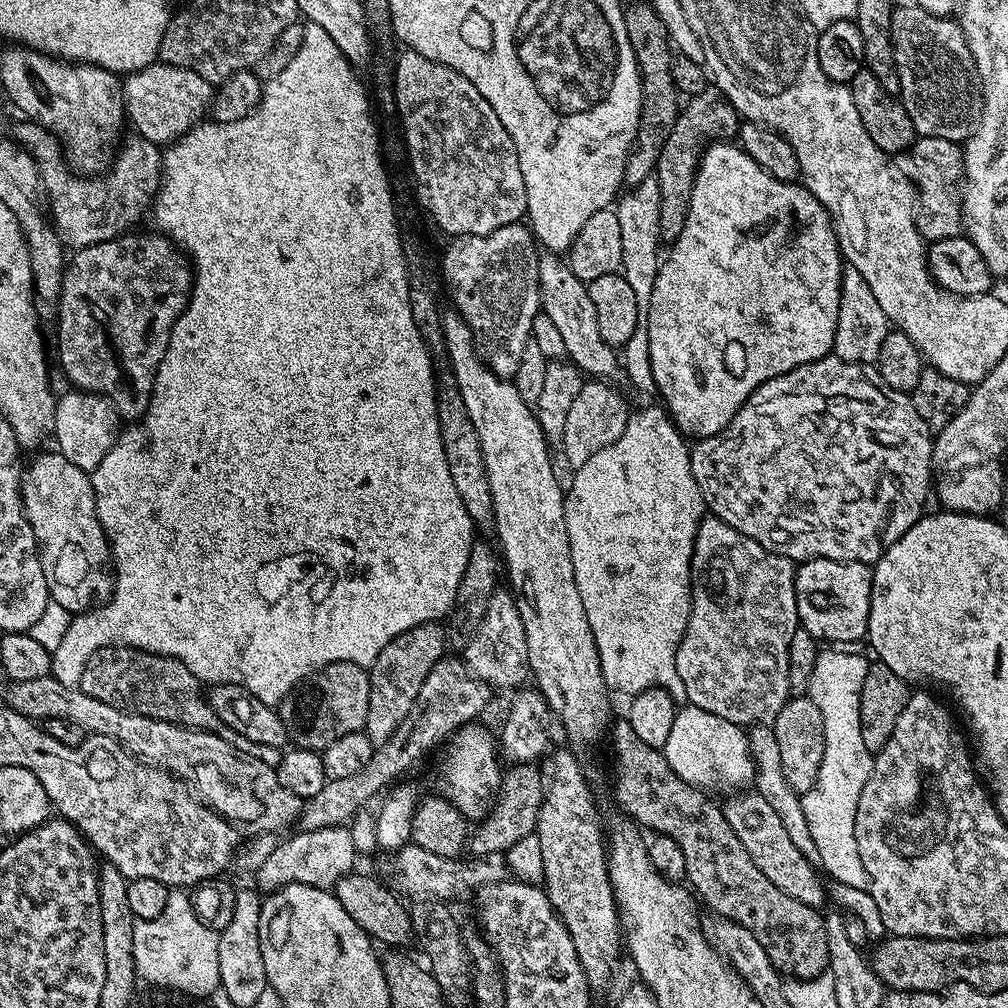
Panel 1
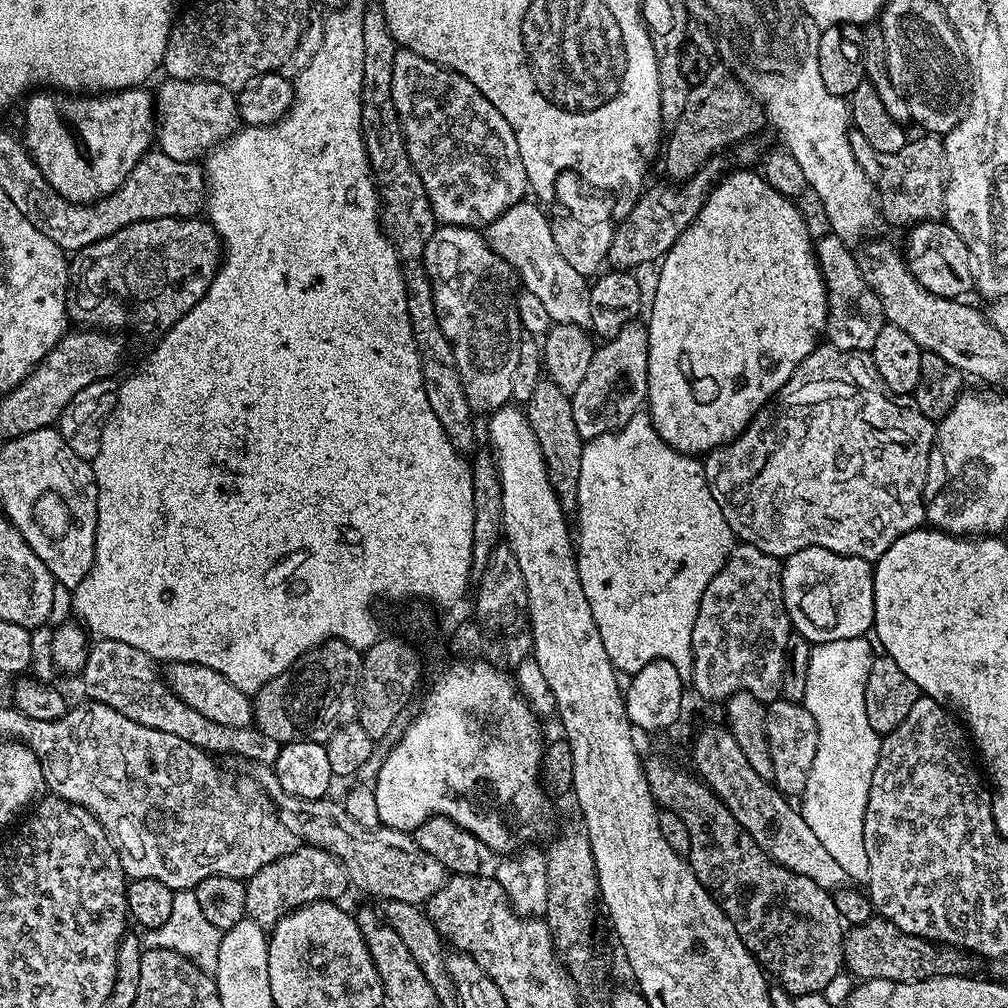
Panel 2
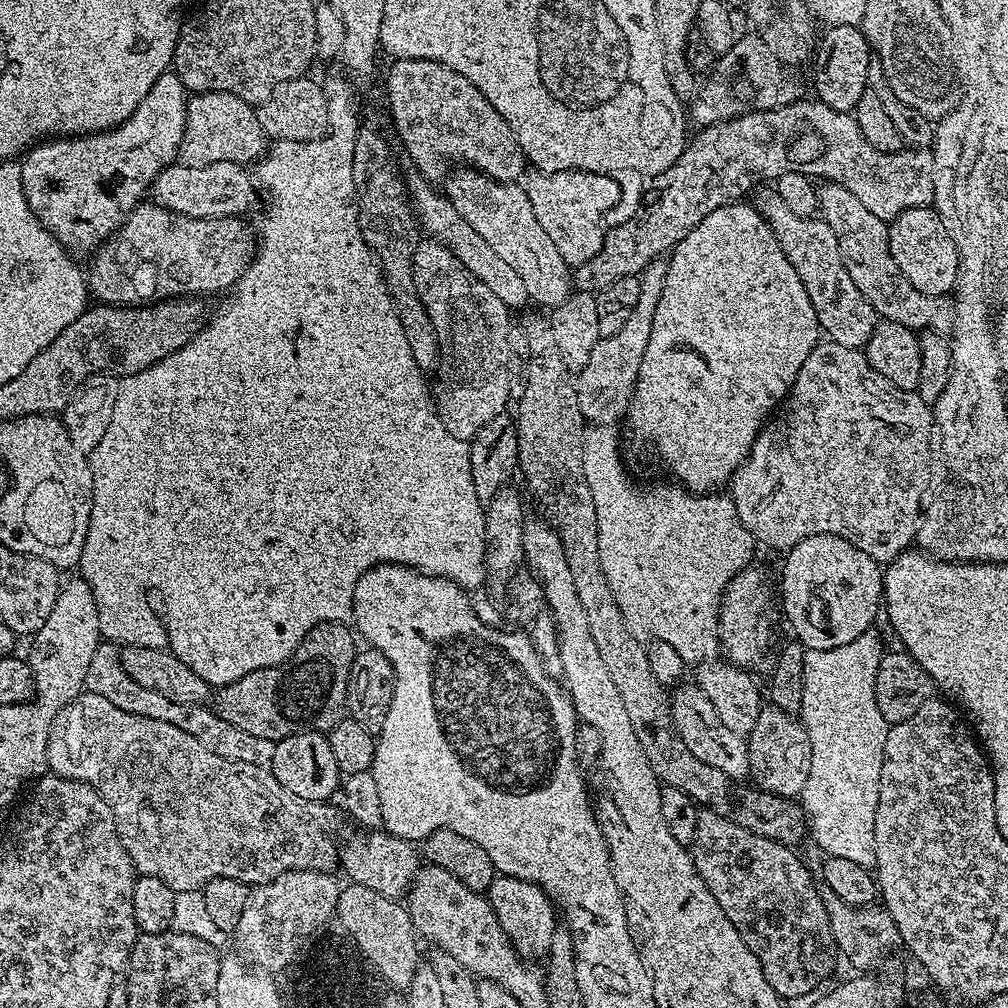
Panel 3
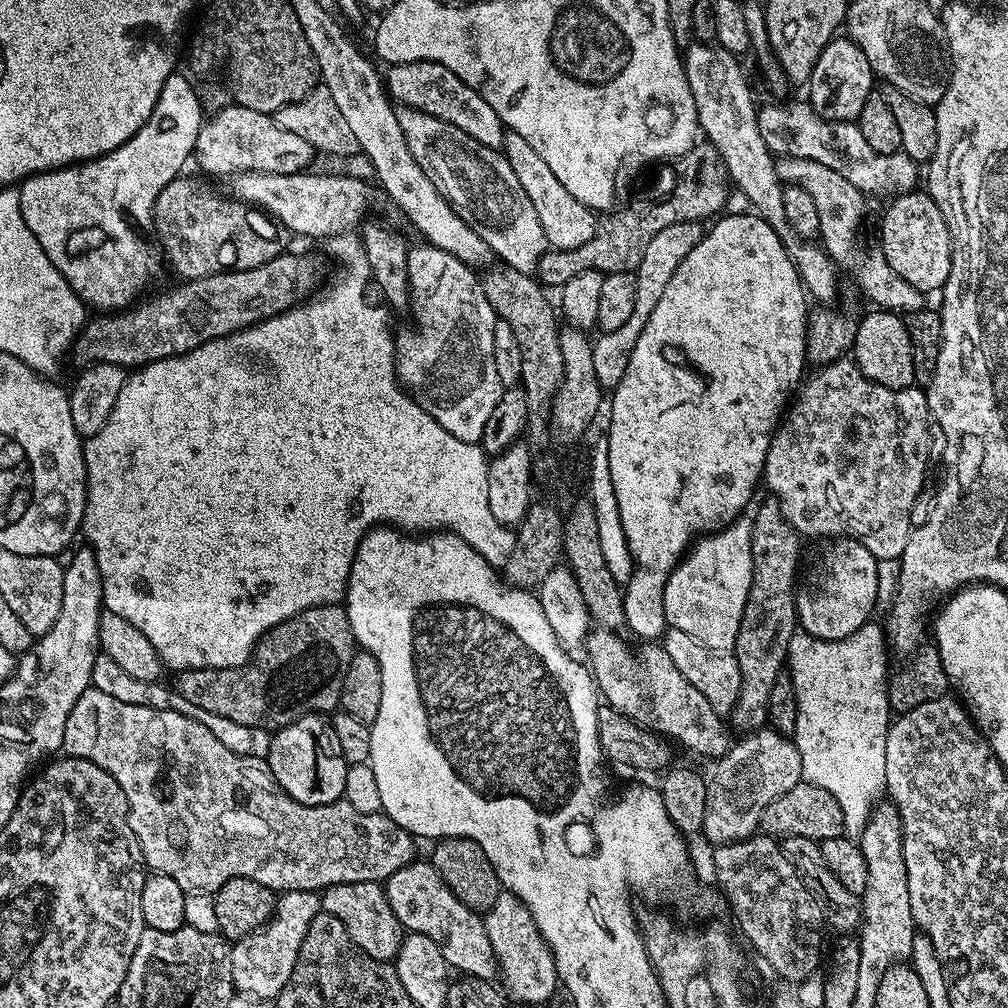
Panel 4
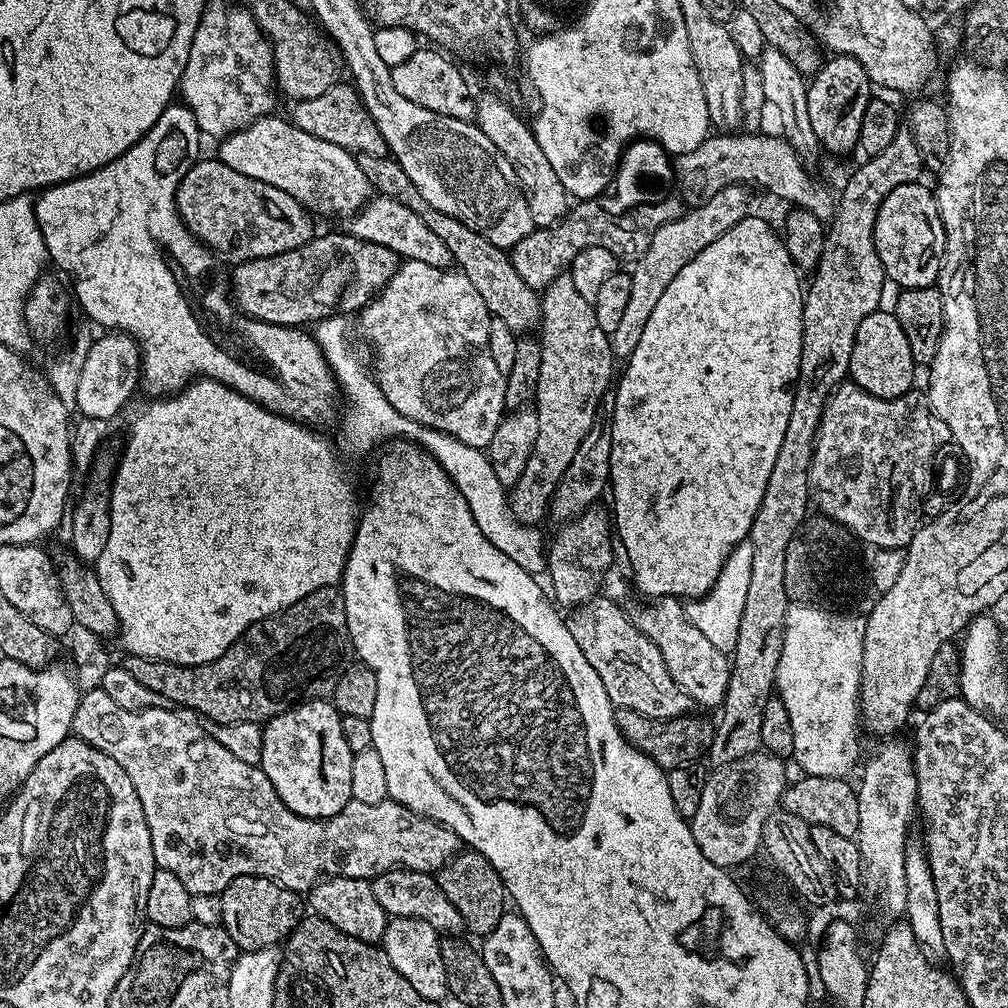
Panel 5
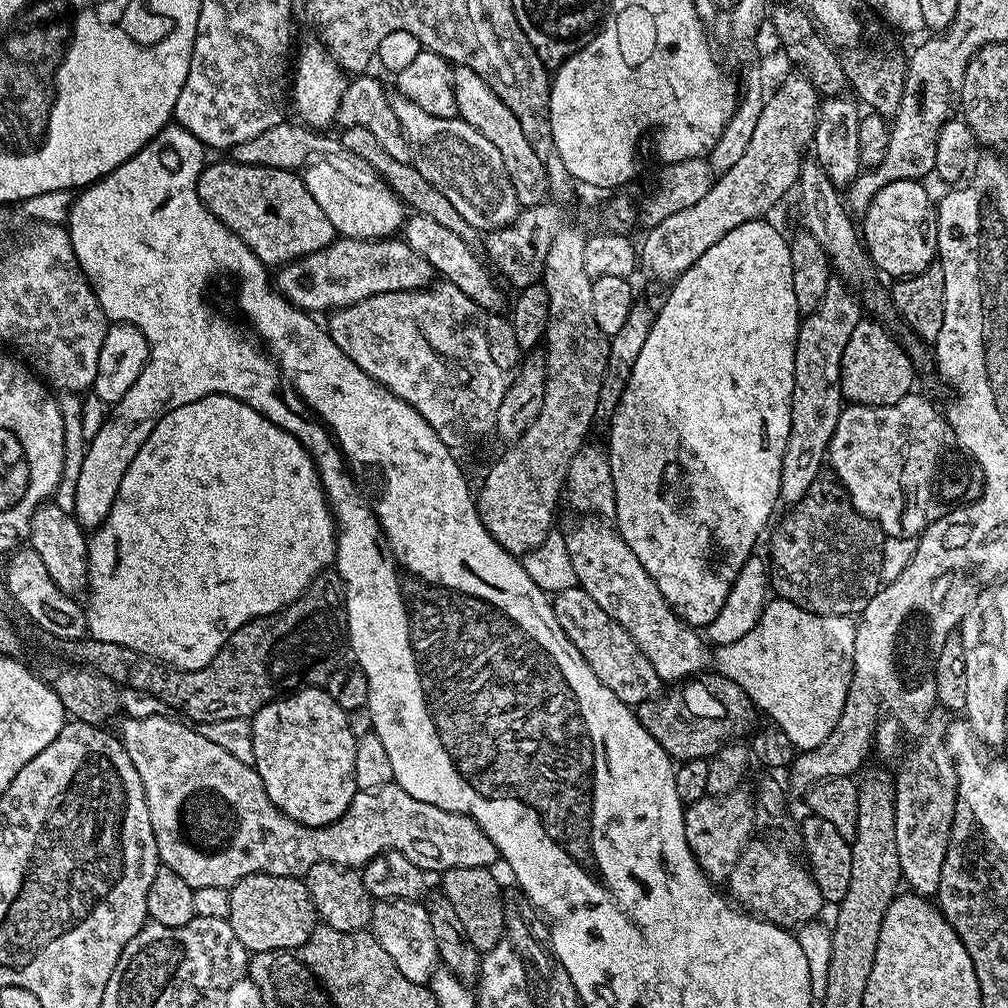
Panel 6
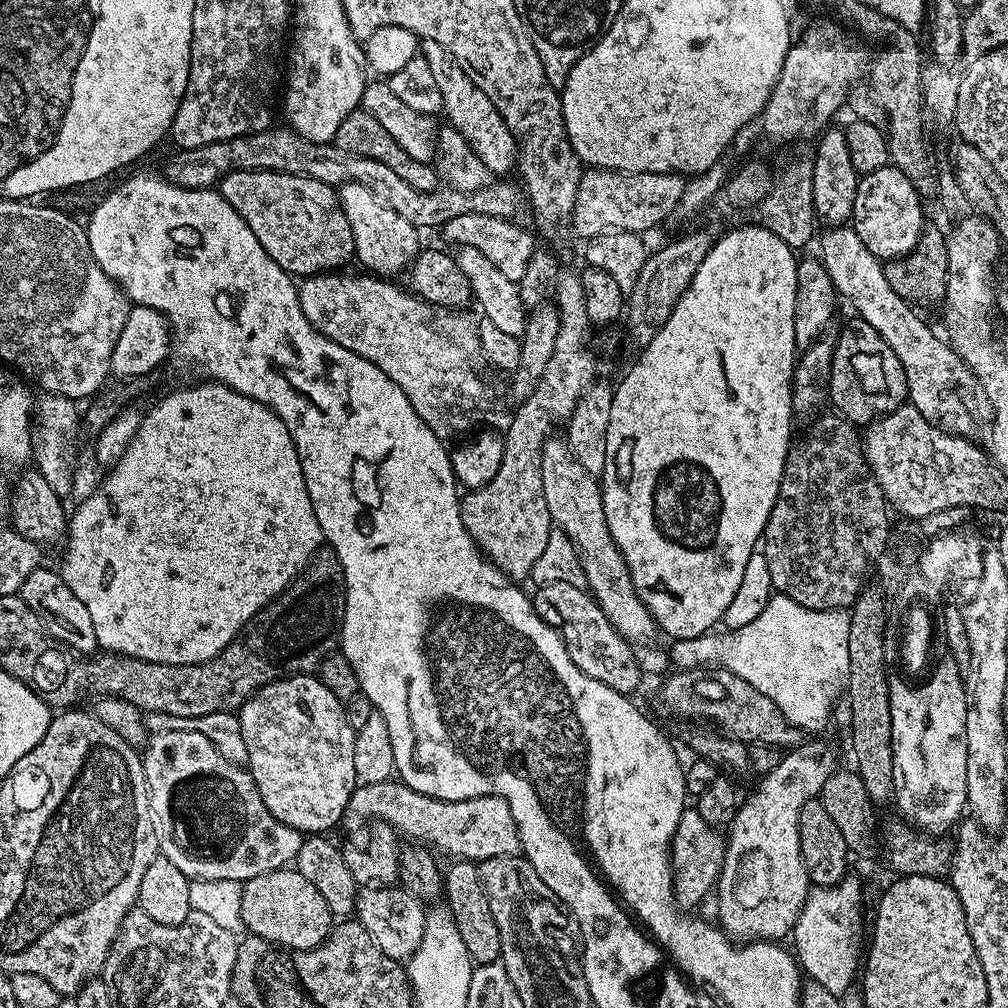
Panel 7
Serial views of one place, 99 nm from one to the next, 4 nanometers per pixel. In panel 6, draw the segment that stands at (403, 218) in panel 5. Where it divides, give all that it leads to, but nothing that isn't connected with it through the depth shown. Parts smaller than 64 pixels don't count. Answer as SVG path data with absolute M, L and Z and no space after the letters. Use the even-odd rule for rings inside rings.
M412 214L404 221L402 238L410 246L410 250L416 250L418 254L422 254L422 258L426 258L426 262L430 262L437 277L458 286L458 290L462 290L462 294L466 294L466 298L473 300L485 313L496 314L503 309L500 307L504 304L504 296L500 293L499 286L492 281L493 273L486 267L483 259L480 261L472 253L469 241L454 234L454 230L446 230L446 226L434 222L434 218Z

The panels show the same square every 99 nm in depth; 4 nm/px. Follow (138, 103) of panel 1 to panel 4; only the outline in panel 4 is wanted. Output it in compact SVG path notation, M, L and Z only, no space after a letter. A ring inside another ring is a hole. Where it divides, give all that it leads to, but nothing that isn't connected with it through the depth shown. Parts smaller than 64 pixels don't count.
M235 102L216 110L200 126L196 139L194 164L212 176L231 177L237 172L269 172L294 174L305 171L314 157L314 149L306 138L282 130L267 112L250 110Z

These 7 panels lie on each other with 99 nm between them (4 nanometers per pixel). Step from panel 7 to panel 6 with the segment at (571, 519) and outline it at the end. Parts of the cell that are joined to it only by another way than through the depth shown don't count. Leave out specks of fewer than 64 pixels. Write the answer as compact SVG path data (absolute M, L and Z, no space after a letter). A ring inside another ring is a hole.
M587 519L566 536L577 585L584 588L586 594L590 594L590 598L594 598L594 602L598 602L598 606L630 634L630 638L634 638L638 650L650 658L650 666L654 666L661 682L684 682L703 673L710 664L710 652L704 649L705 637L701 633L700 637L692 629L695 627L666 602L654 578L650 578L623 538L611 527L608 529L603 519Z

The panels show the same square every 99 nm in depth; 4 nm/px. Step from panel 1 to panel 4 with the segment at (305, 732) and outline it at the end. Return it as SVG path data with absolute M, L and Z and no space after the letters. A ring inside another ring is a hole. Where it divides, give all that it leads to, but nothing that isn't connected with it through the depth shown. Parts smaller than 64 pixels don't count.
M327 604L326 606L314 606L310 610L302 610L294 618L290 618L286 622L282 622L278 626L274 626L264 635L256 644L256 649L252 651L252 656L247 664L243 664L241 668L185 668L179 673L180 676L176 680L177 697L180 700L190 702L193 706L198 706L198 710L206 710L210 714L218 714L218 718L230 718L230 722L242 722L242 726L258 726L259 728L267 728L275 730L284 728L290 722L294 722L303 716L314 716L317 714L332 714L340 708L340 695L342 694L342 678L346 678L346 666L350 666L350 658L357 652L358 645L352 627L350 626L350 618L348 617L347 607L340 604Z

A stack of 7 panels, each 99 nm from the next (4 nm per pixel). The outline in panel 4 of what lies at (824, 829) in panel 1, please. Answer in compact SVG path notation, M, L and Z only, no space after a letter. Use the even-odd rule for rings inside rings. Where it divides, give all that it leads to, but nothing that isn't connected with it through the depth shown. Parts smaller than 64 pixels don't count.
M876 622L863 624L854 634L841 640L814 638L809 632L797 630L788 647L786 674L792 679L794 694L798 698L798 722L794 739L798 754L802 754L803 783L822 786L830 790L838 806L842 806L844 830L849 837L859 837L867 825L876 795L885 791L886 738L890 723L888 706L888 652L886 632Z

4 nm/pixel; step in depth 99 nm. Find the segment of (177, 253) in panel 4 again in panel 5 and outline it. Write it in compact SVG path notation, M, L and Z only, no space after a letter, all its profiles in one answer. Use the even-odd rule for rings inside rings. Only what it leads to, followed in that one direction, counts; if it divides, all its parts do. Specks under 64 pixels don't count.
M219 158L204 159L197 159L194 166L186 169L176 191L176 209L184 219L184 227L217 257L225 256L231 262L266 258L294 250L312 239L309 209L286 190L246 178L246 174L230 170Z

